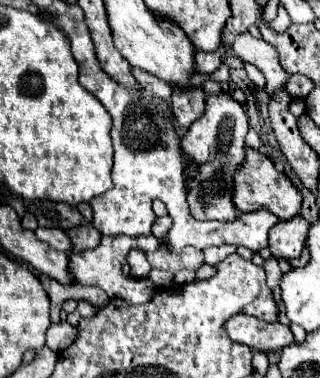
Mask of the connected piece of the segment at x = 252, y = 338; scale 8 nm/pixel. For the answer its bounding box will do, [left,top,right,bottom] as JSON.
[228,313,294,353]

